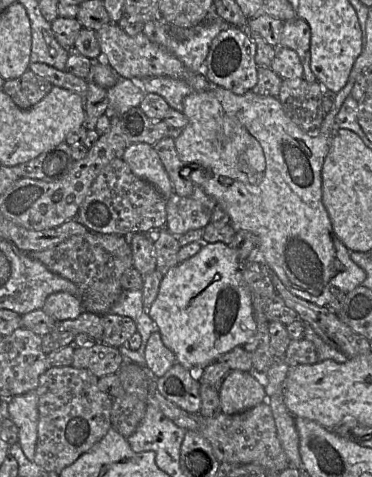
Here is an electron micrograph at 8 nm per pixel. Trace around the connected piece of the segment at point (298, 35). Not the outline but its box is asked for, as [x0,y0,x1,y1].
[279,17,317,83]

